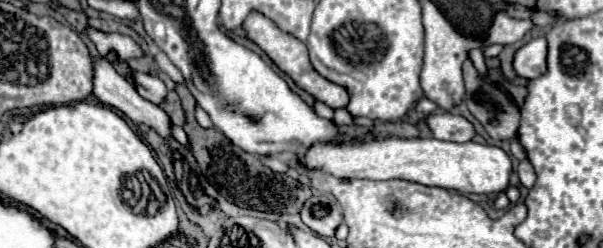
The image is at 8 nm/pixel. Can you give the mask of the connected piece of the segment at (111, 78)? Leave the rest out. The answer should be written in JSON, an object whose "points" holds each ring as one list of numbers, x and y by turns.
{"points":[[100,57,100,59,92,61,92,67,94,67,94,75,92,75,94,95,96,95,96,99,98,99,100,103,110,105,110,107,116,107,116,109,122,111,126,117,130,117,136,125,146,125,146,127,154,129,154,131,156,131,162,139,166,139,166,141,172,141,172,139,174,139,174,137,172,137,172,121,170,121,168,113,166,113,162,107,158,107,158,105,154,105,154,103,142,99,142,97,138,95,138,91,136,91,120,73,116,73,116,69,114,69,106,59]]}

